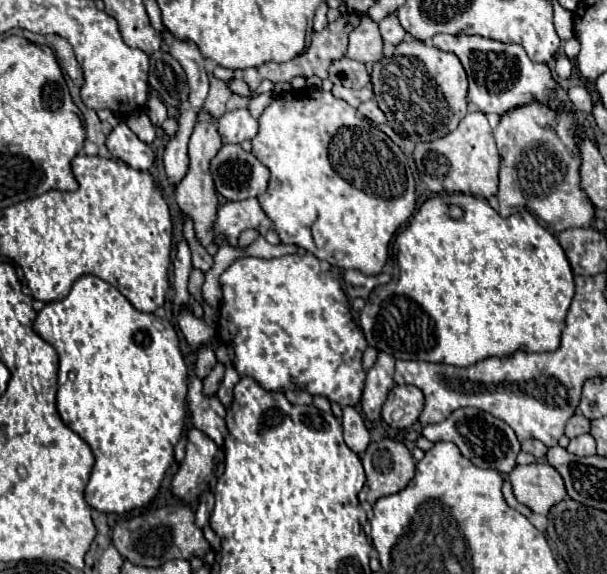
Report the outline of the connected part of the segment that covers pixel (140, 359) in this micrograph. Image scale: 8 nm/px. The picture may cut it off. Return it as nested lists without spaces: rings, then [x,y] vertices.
[[[81,276],[65,300],[45,304],[33,328],[59,354],[59,416],[91,446],[95,456],[95,466],[85,488],[85,502],[99,512],[113,514],[149,504],[167,468],[173,464],[173,448],[185,428],[187,366],[175,328],[167,320],[135,310],[117,288],[97,276]]]

